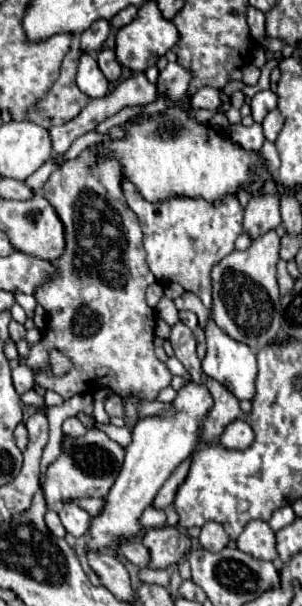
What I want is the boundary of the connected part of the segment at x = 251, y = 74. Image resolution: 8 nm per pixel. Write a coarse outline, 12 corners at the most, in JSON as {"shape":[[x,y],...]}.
{"shape":[[253,65],[242,68],[242,82],[253,86],[261,71]]}

